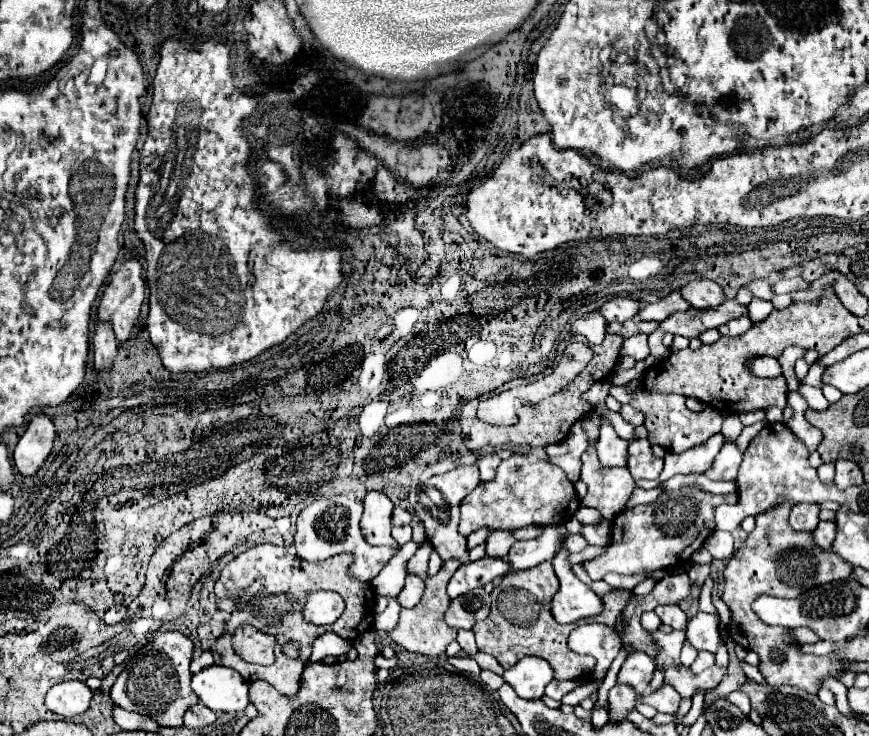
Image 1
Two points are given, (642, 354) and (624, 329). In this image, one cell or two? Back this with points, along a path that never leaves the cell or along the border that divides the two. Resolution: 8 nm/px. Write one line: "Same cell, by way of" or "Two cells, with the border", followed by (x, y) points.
Two cells, with the border (623, 339), (631, 338), (632, 336), (635, 336), (639, 333), (644, 333), (648, 335)

